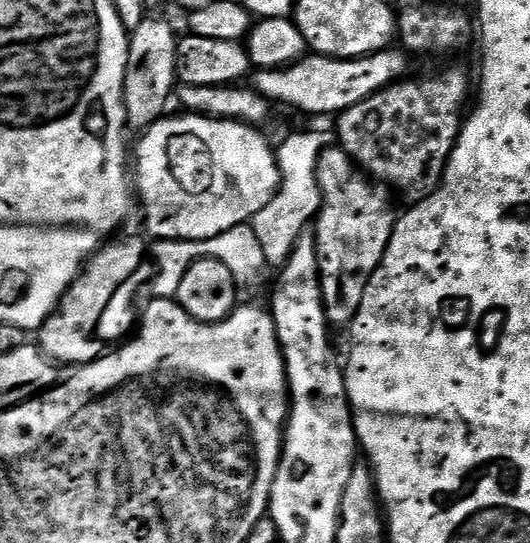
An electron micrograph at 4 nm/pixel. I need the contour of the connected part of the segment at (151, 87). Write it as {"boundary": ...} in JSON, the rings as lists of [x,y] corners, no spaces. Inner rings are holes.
{"boundary":[[[146,16],[128,40],[128,71],[124,81],[124,112],[129,127],[147,128],[165,117],[168,101],[174,98],[178,86],[178,34],[164,18]]]}

